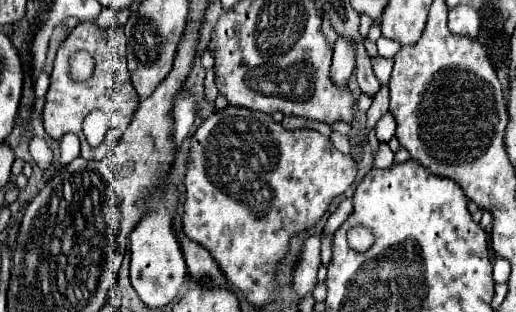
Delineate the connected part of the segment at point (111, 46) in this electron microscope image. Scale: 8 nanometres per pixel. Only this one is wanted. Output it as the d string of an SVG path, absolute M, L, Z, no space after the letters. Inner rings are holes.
M80 22L68 34L68 38L58 48L58 54L56 54L56 60L54 60L54 70L52 70L52 76L50 76L50 88L46 92L46 106L44 106L44 112L42 112L46 132L54 140L60 140L64 134L74 132L80 138L82 156L90 158L90 160L102 160L104 154L112 152L112 148L116 146L116 142L122 134L122 128L126 128L130 124L132 114L134 114L134 110L140 102L134 86L130 84L130 76L128 76L128 70L126 70L124 38L122 38L120 30L108 30L108 34L110 36L102 36L102 28L96 28L90 22ZM80 50L86 50L94 58L94 72L88 80L73 82L68 75L68 64L70 56L80 52ZM94 110L102 110L110 118L118 118L118 130L108 130L104 142L96 148L92 148L88 144L88 140L82 132L84 118Z

